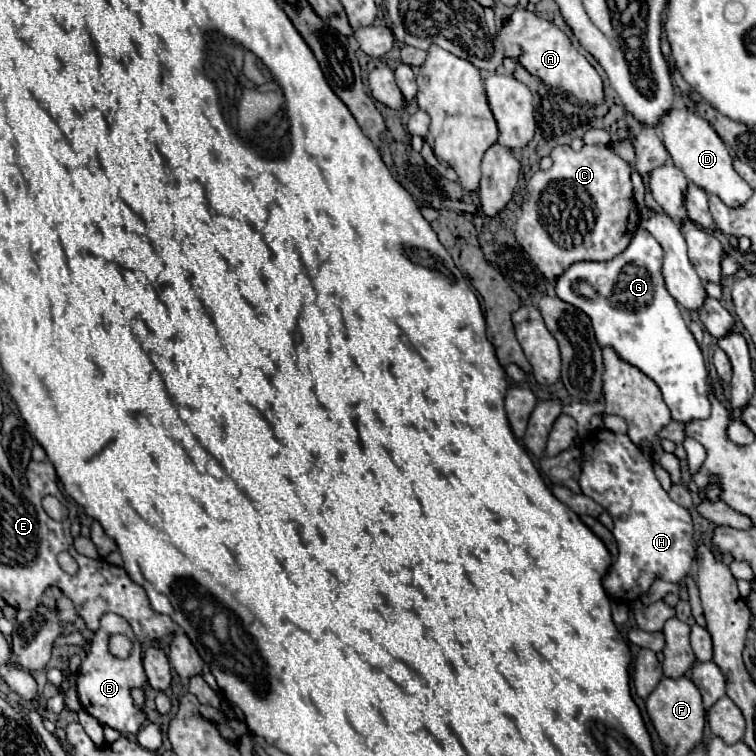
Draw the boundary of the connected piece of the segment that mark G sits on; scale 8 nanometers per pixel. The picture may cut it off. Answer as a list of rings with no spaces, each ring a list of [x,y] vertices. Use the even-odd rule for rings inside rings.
[[[638,229],[630,245],[610,261],[604,261],[604,263],[580,261],[570,265],[570,269],[566,269],[562,277],[558,277],[556,295],[562,301],[582,309],[590,317],[596,333],[596,341],[602,349],[612,347],[620,359],[638,367],[644,375],[648,375],[660,387],[664,401],[670,407],[672,419],[688,423],[690,419],[702,419],[710,415],[708,391],[712,387],[708,385],[704,357],[694,335],[686,327],[674,297],[668,293],[662,281],[662,247],[654,237],[650,237],[650,233],[646,233],[644,229]]]

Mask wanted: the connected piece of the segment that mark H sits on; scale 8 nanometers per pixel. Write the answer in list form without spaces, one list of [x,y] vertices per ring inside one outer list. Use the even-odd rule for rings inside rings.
[[[608,429],[592,433],[582,445],[582,455],[580,489],[610,513],[614,521],[612,535],[618,543],[618,559],[602,579],[606,593],[612,599],[634,603],[648,593],[658,575],[670,583],[684,581],[694,561],[692,517],[662,489],[650,457],[628,435]]]

